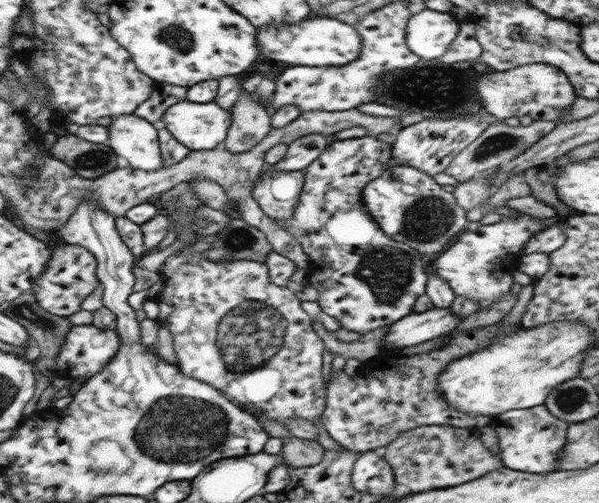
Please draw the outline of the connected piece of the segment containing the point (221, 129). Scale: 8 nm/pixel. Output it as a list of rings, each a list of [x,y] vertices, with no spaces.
[[[186,99],[170,105],[161,116],[160,127],[165,128],[173,134],[173,137],[188,147],[190,150],[212,150],[222,147],[226,138],[229,126],[232,124],[230,110],[221,108],[213,102],[192,102]]]

